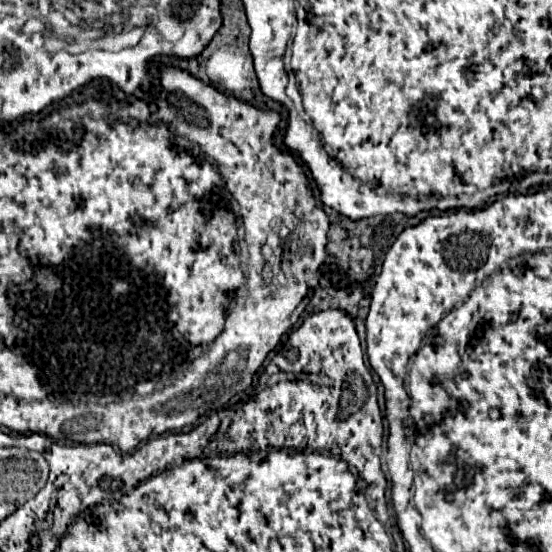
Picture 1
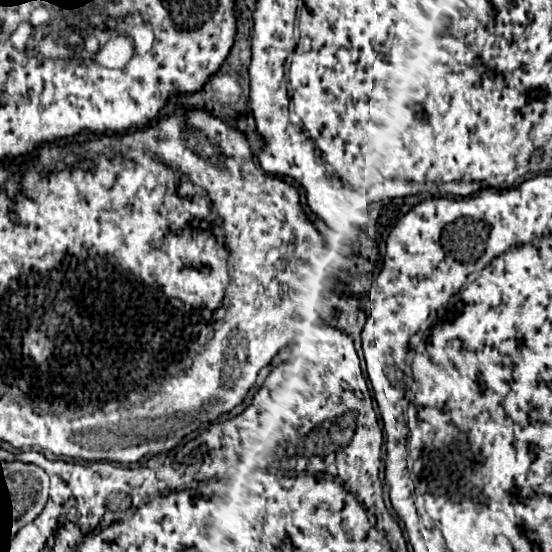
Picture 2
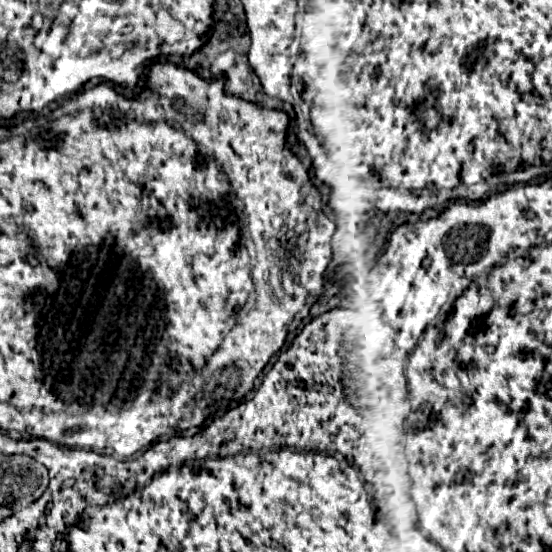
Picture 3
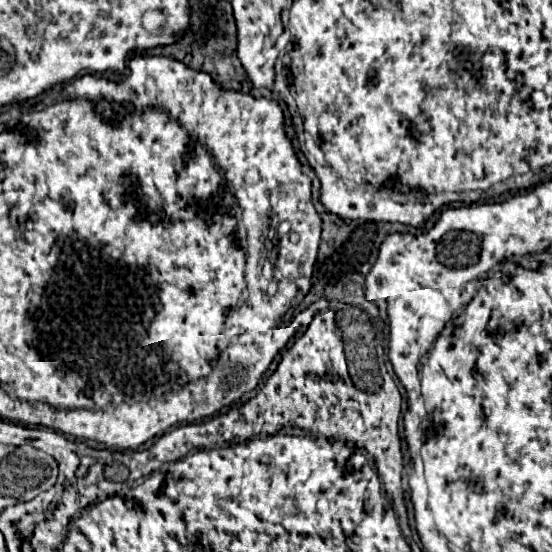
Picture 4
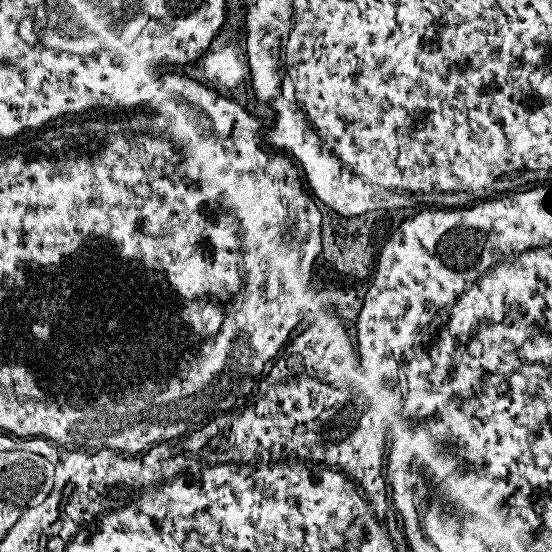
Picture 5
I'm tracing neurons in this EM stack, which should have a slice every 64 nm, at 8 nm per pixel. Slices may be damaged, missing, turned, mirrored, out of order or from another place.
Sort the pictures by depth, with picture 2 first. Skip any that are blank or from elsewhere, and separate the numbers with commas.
2, 5, 1, 3, 4

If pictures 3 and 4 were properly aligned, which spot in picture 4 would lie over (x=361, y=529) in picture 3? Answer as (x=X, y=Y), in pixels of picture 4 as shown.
(x=371, y=521)

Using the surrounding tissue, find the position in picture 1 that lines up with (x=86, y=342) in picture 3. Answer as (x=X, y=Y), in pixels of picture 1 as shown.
(x=85, y=336)

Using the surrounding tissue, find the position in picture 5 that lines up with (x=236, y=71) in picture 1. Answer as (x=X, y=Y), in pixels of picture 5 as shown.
(x=232, y=67)

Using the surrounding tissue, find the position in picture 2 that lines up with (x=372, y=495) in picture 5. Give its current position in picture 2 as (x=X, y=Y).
(x=372, y=497)

